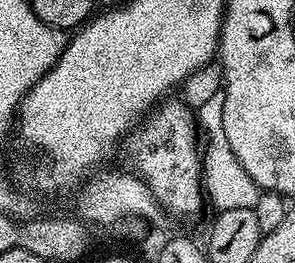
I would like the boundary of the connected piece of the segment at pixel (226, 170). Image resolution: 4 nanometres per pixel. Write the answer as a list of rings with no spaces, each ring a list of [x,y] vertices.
[[[223,90],[216,92],[195,112],[199,134],[202,136],[202,174],[204,177],[204,194],[207,202],[216,206],[217,212],[226,209],[255,209],[258,197],[262,194],[260,186],[242,169],[238,157],[234,157],[234,149],[230,149],[230,141],[226,141],[226,129],[222,129]]]

